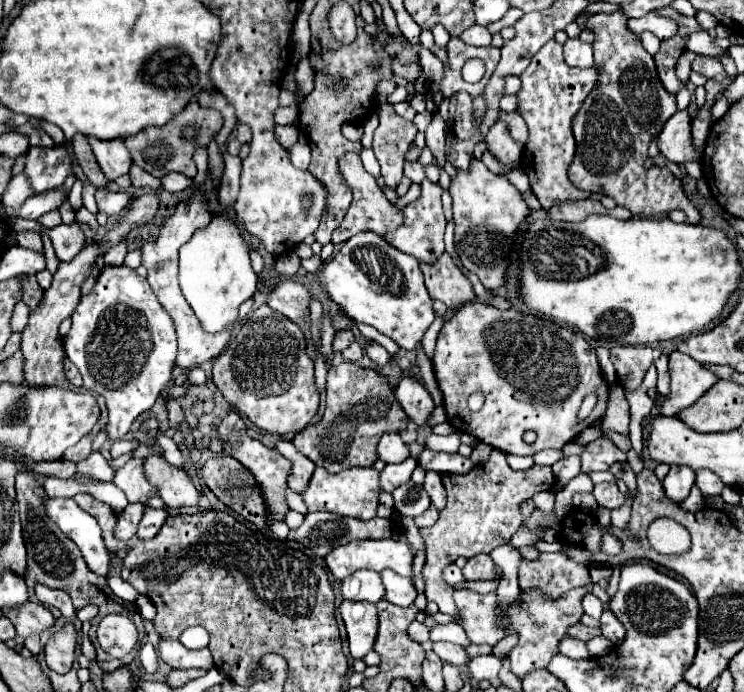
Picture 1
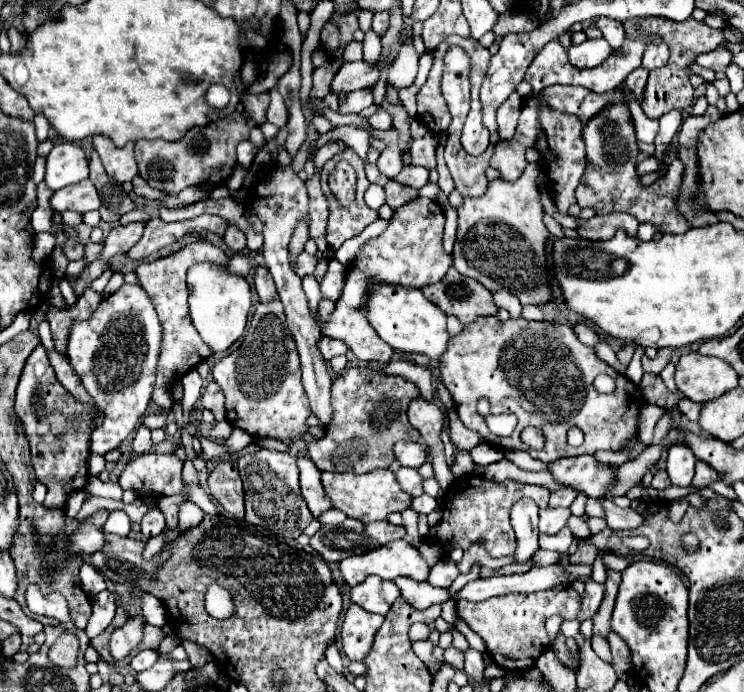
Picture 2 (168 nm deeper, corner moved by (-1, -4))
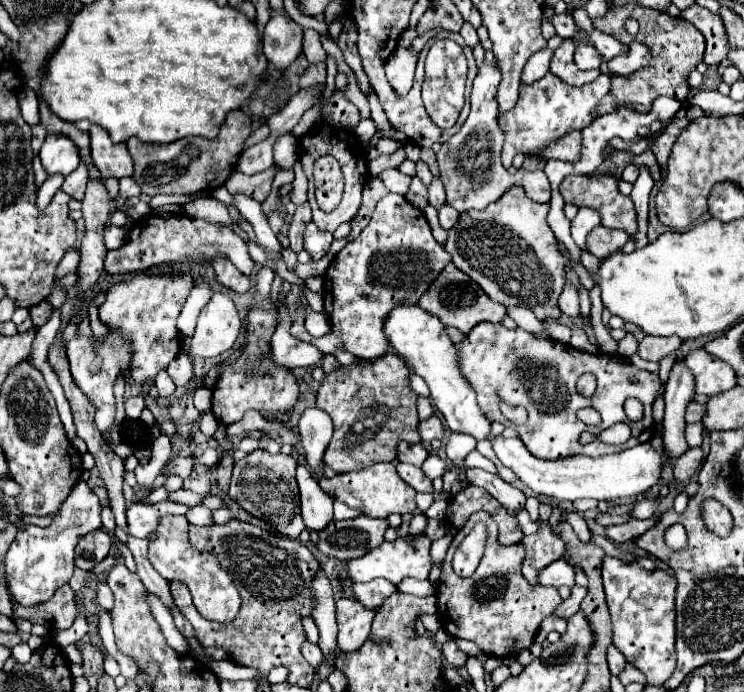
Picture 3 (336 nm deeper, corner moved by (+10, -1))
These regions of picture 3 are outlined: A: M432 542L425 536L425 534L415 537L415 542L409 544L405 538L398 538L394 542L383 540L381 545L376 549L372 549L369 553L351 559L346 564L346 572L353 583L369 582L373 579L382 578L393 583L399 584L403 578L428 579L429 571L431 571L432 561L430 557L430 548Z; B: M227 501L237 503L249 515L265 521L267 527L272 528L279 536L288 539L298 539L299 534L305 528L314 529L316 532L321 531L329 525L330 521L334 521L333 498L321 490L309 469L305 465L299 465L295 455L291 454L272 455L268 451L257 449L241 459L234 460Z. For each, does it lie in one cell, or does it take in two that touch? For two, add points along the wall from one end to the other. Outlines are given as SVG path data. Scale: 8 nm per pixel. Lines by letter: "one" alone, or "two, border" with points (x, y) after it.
A: one
B: two, border (298, 464), (295, 468), (295, 479), (300, 514), (306, 527)

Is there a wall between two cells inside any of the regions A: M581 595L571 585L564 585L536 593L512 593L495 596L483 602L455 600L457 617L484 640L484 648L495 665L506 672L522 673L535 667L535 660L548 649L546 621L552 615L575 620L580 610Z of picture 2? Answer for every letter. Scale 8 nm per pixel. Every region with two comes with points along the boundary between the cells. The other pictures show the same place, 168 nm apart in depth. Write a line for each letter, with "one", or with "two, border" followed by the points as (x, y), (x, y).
A: one

